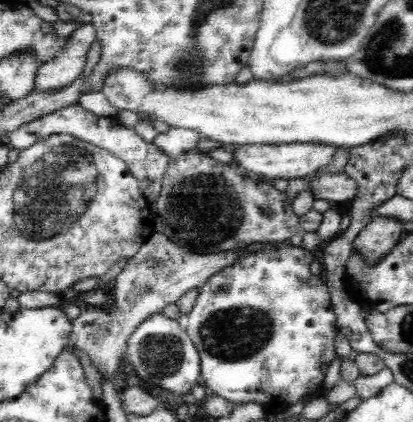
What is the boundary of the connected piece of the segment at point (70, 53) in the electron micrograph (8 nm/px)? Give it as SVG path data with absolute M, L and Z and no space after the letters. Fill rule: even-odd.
M92 23L80 25L65 42L63 49L46 64L37 68L34 78L36 93L55 93L70 86L82 72L86 54L96 40L97 30Z

